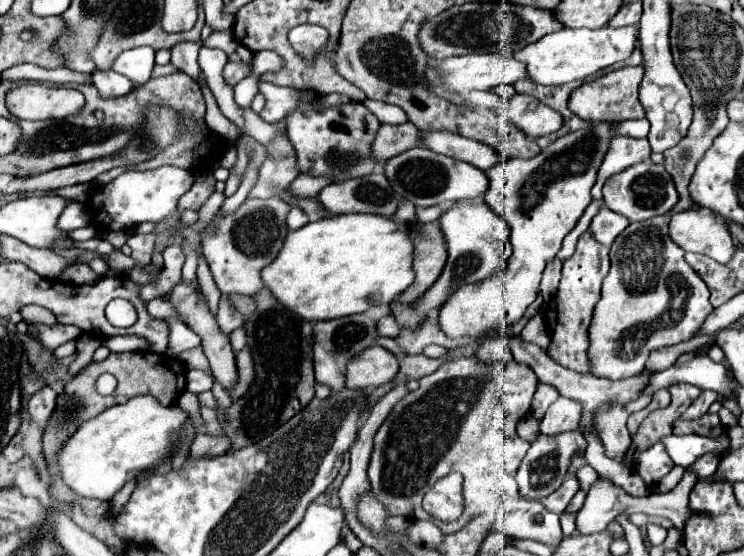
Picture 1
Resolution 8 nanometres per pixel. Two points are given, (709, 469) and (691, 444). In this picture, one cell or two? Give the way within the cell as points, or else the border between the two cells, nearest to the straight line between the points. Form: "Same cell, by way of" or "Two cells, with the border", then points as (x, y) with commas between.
Two cells, with the border (686, 468), (689, 465), (692, 465), (699, 457), (702, 457), (703, 455), (715, 454), (716, 452), (721, 455)

